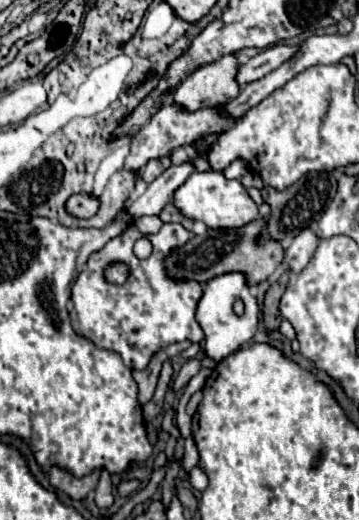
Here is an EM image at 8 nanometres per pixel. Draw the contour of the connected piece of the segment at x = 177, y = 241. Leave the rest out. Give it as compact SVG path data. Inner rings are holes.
M164 223L158 233L148 235L152 243L152 265L148 265L148 259L138 259L132 253L132 245L140 237L144 235L136 225L130 225L122 235L110 239L98 253L90 255L84 271L72 287L72 327L96 347L116 351L128 369L146 369L152 355L170 343L184 339L200 343L204 339L202 327L194 319L198 299L202 297L202 285L198 281L170 281L170 277L166 277L166 267L162 265L166 253L178 249L178 245L186 245L194 233L180 223ZM112 261L124 261L130 265L130 277L124 285L112 285L104 279L104 267Z

